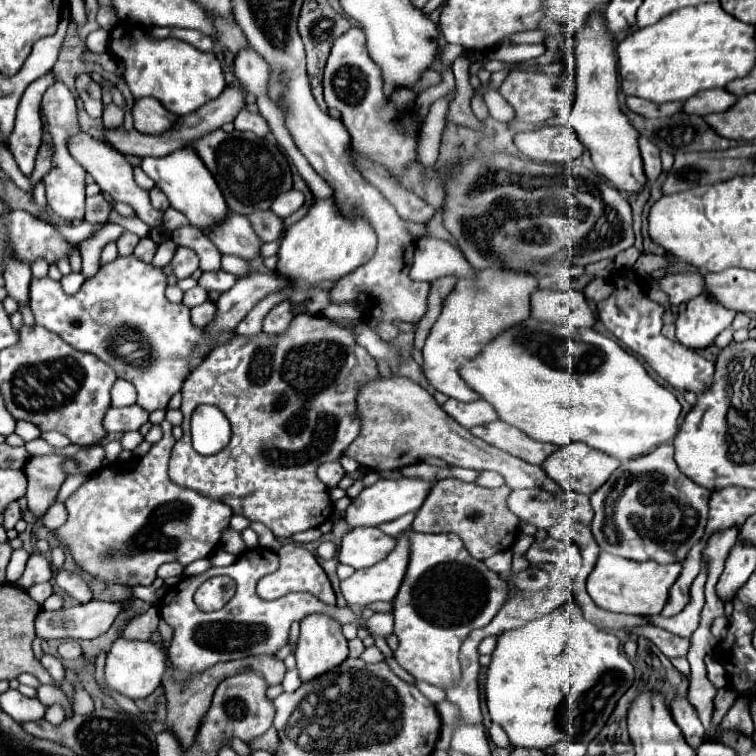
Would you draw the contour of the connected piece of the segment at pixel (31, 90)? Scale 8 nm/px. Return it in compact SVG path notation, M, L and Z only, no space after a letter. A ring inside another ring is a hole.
M45 74L43 78L35 80L23 94L21 104L17 108L17 122L9 136L9 148L25 176L31 176L33 162L41 144L41 118L39 118L39 104L43 92L53 84L53 74Z

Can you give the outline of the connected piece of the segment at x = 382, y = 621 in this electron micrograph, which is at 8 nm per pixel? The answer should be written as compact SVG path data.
M375 612L369 620L367 620L369 628L379 634L379 636L389 636L393 632L393 614L391 612Z

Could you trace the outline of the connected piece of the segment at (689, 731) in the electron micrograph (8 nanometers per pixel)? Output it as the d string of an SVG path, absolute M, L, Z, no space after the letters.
M675 696L671 698L669 702L669 708L671 708L671 714L673 714L673 720L677 722L677 726L681 728L681 732L685 734L687 742L693 746L693 748L699 748L701 746L701 736L705 732L699 716L697 716L697 710L689 704L687 696Z

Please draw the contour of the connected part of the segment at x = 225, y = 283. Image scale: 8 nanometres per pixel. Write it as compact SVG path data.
M203 272L203 276L199 278L199 286L205 290L205 292L227 292L231 290L231 286L237 282L237 276L229 274L229 272Z

